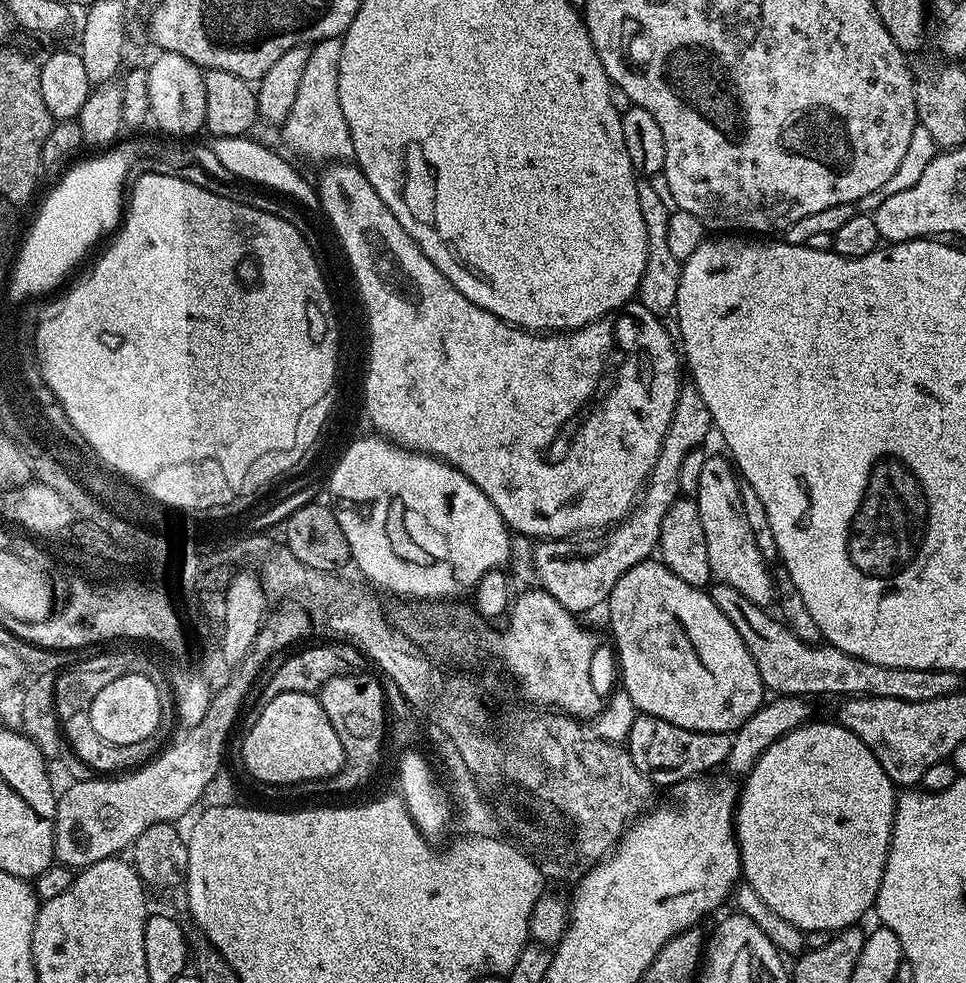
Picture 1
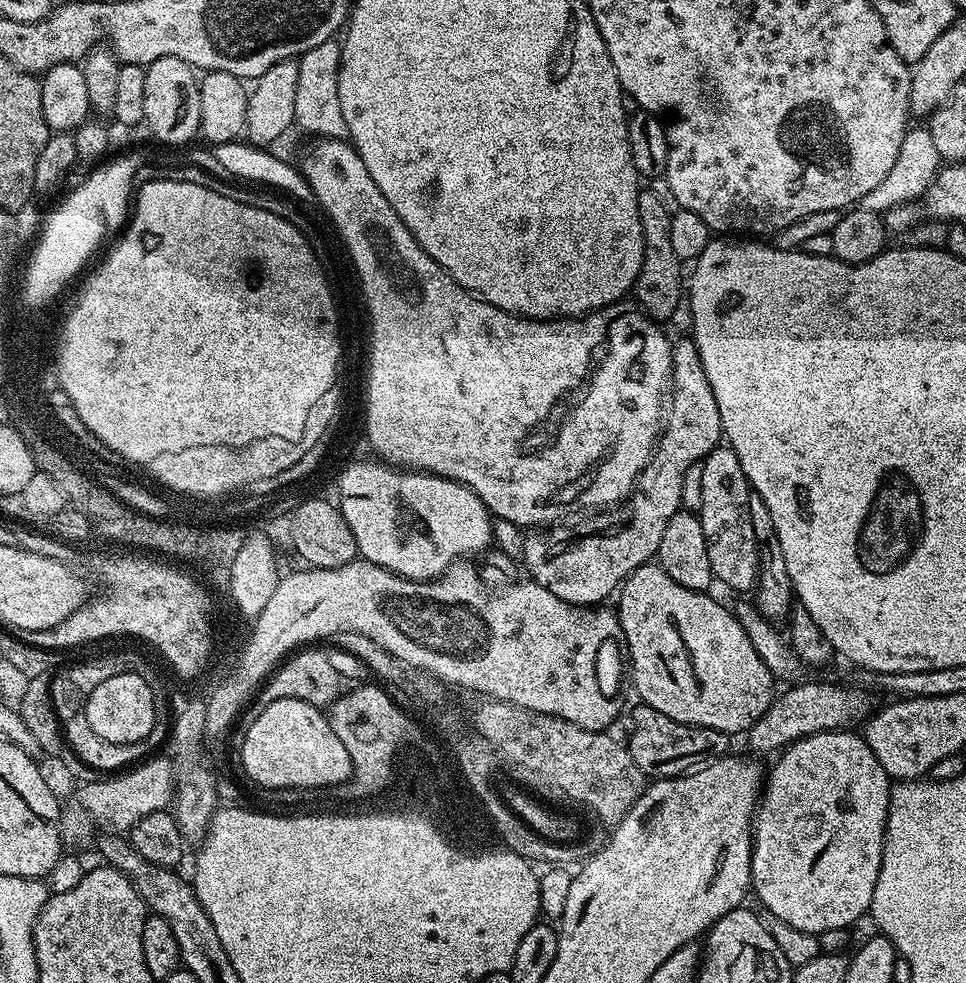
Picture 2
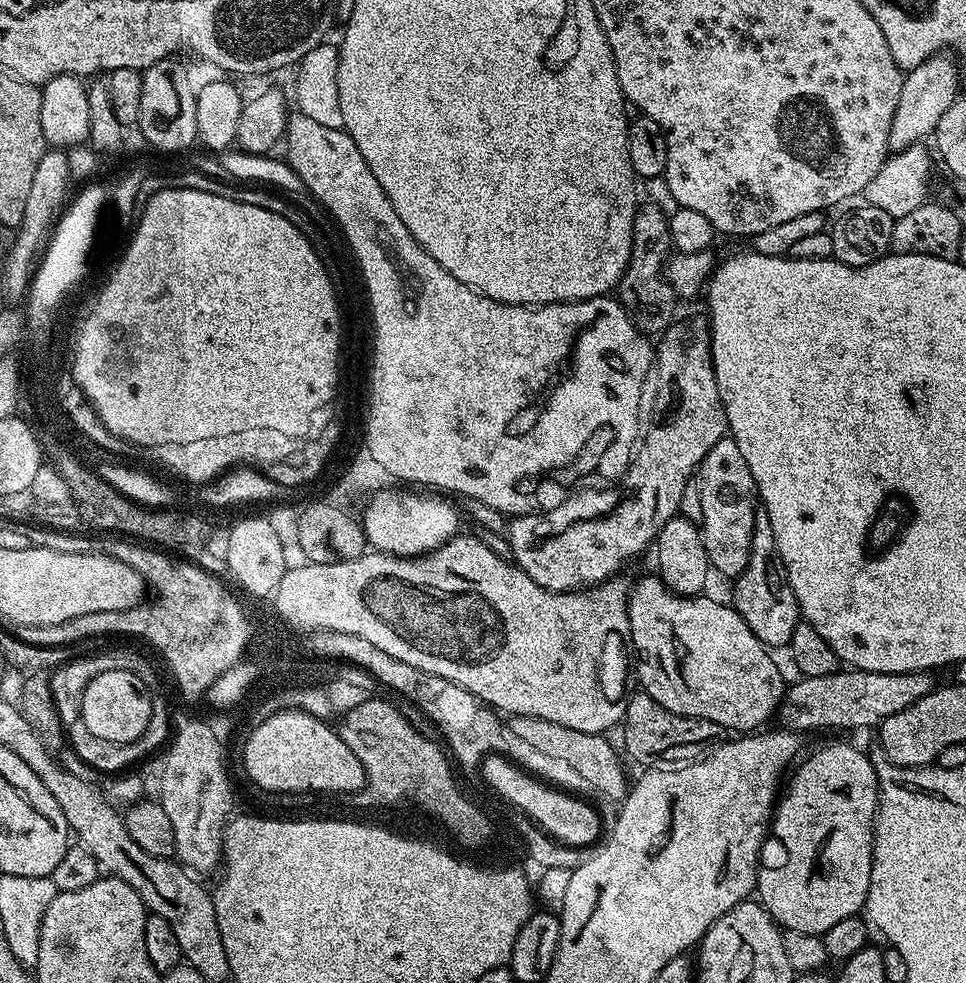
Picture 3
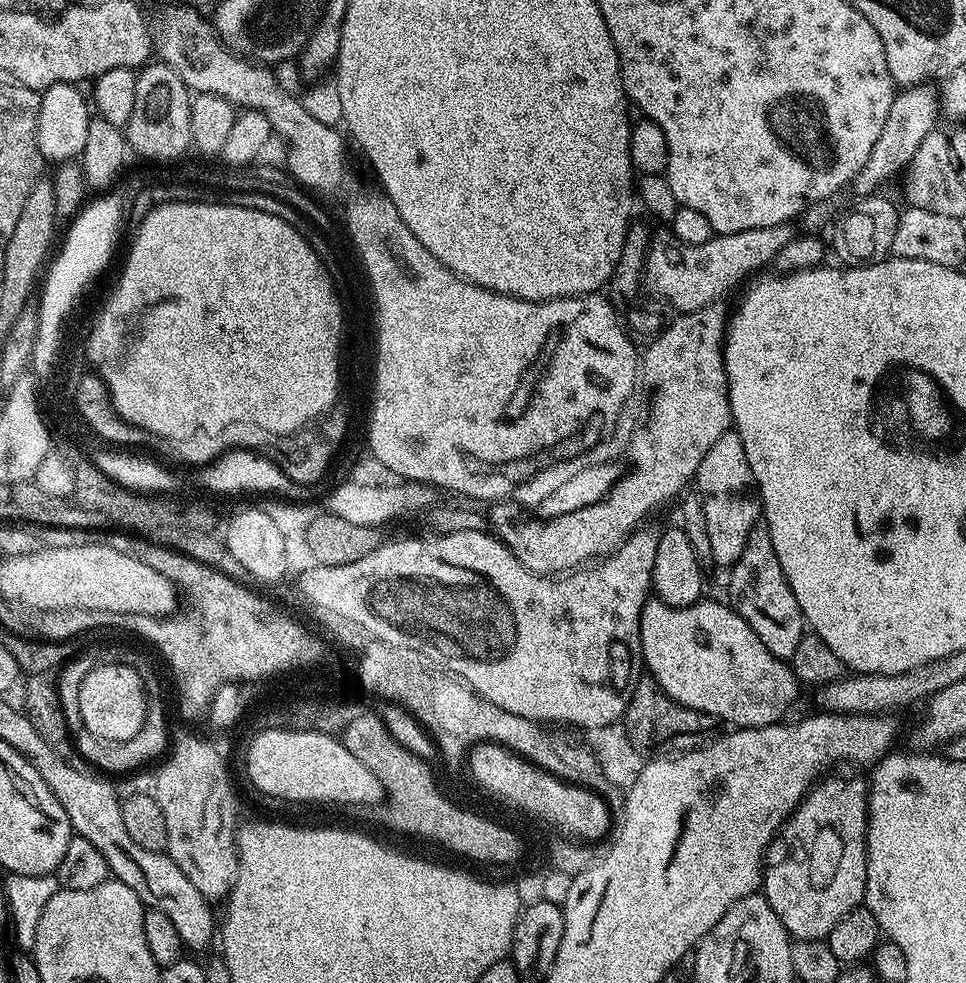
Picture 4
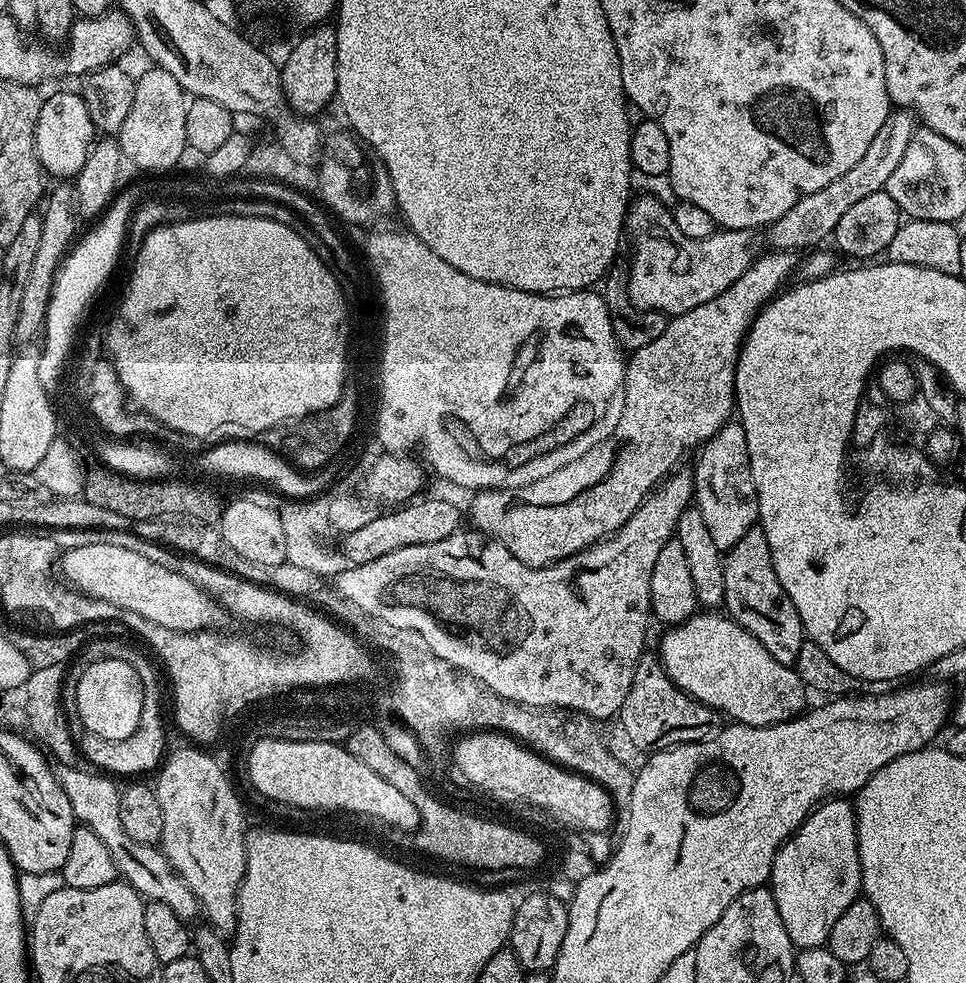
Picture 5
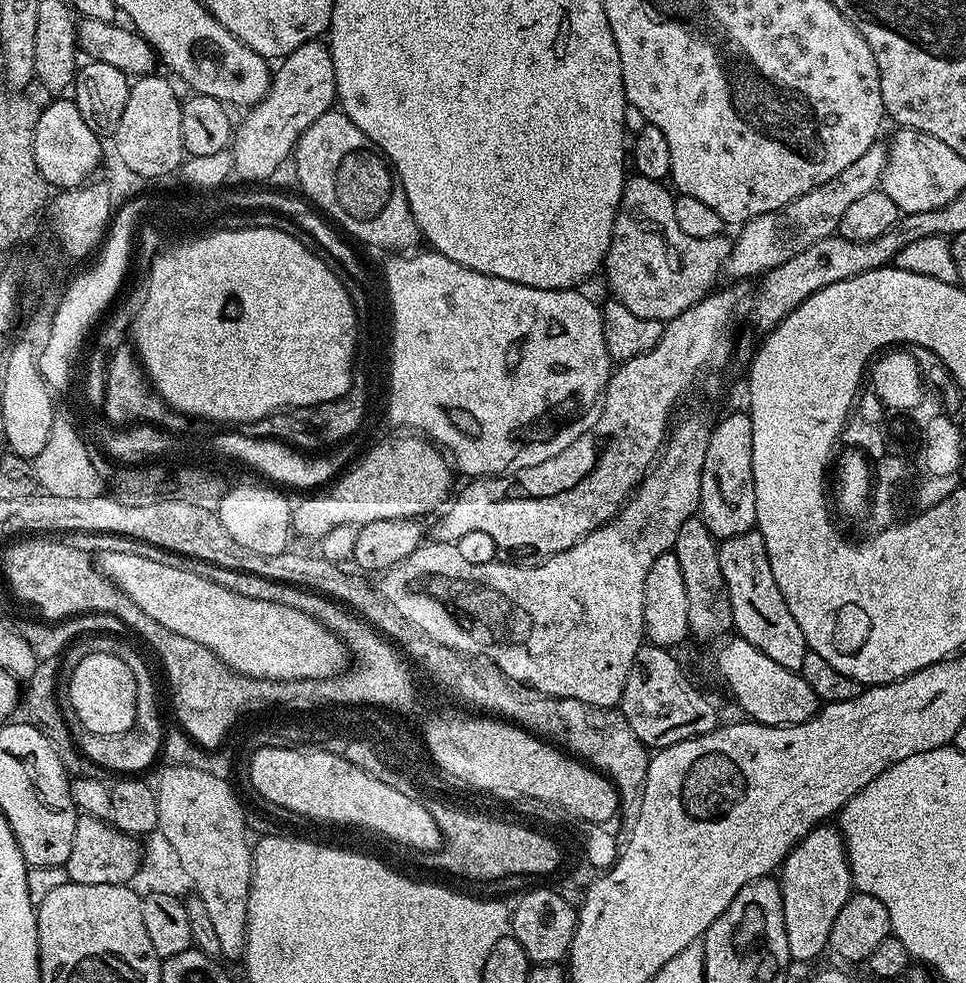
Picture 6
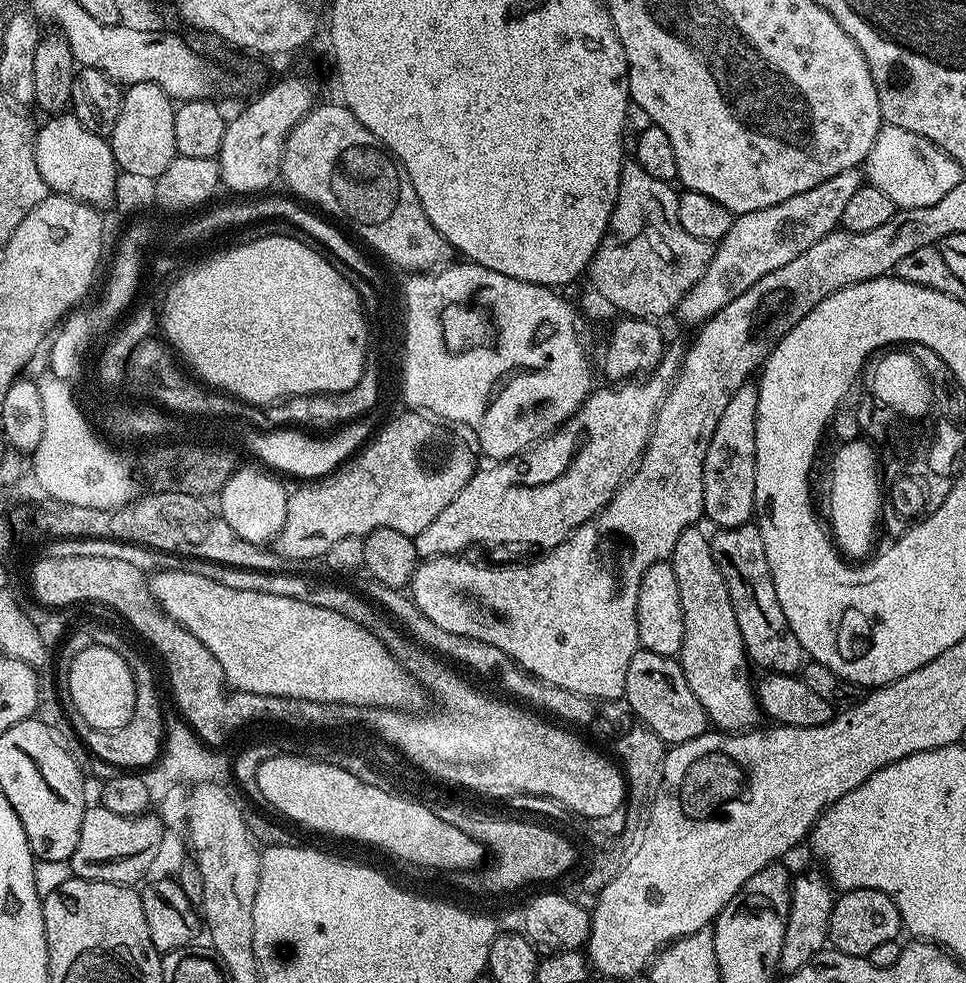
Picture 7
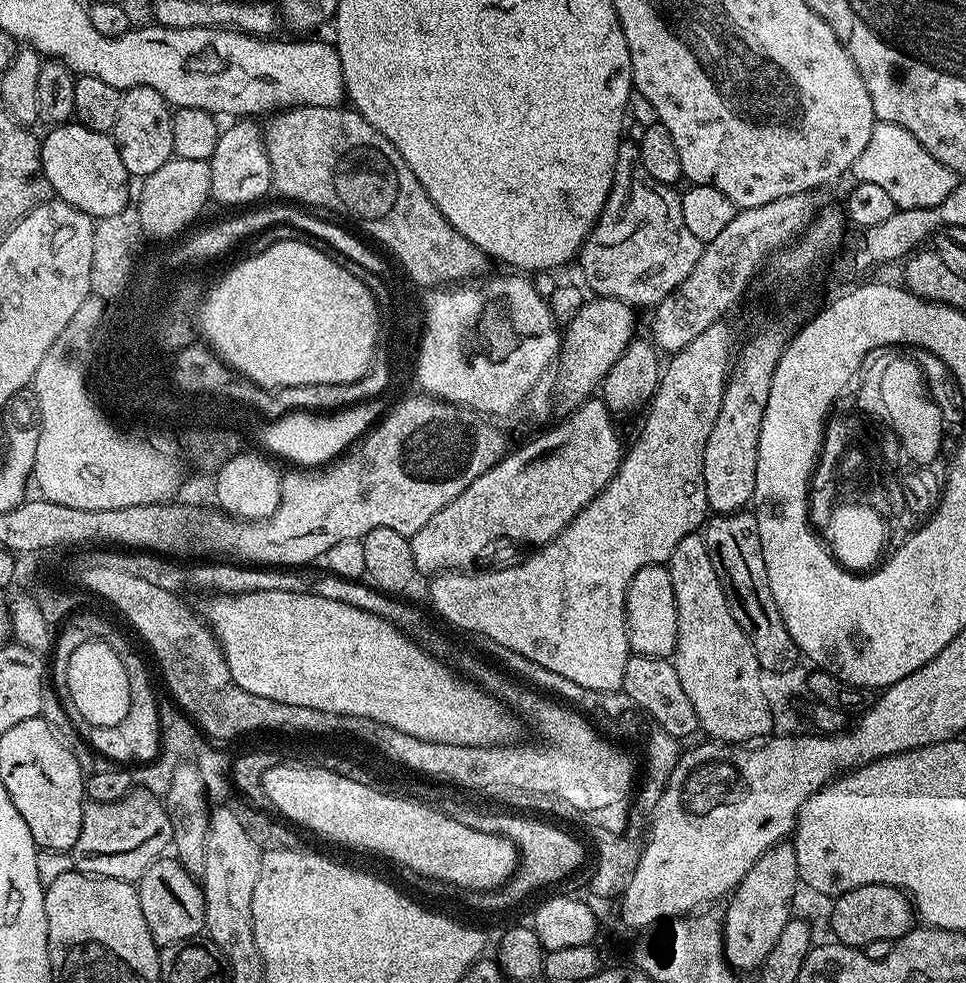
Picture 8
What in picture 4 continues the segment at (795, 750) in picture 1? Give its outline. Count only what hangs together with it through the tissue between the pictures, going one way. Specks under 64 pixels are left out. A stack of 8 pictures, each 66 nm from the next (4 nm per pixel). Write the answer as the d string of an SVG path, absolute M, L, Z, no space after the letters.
M828 774L823 777L813 787L809 792L807 792L804 796L804 801L801 802L800 805L796 807L792 811L792 815L789 820L783 824L776 833L775 836L772 837L772 842L768 846L768 850L766 853L766 863L764 865L764 879L762 881L762 894L767 900L770 902L770 910L774 910L774 914L778 914L778 918L782 922L782 926L786 926L786 930L788 931L789 937L795 938L796 940L827 940L828 935L830 934L830 930L834 930L834 926L838 926L838 922L842 922L842 918L846 918L846 914L850 914L850 910L854 910L855 908L861 907L864 904L864 891L866 890L866 854L868 853L868 784L865 781L860 781L856 776L832 776L836 774Z

